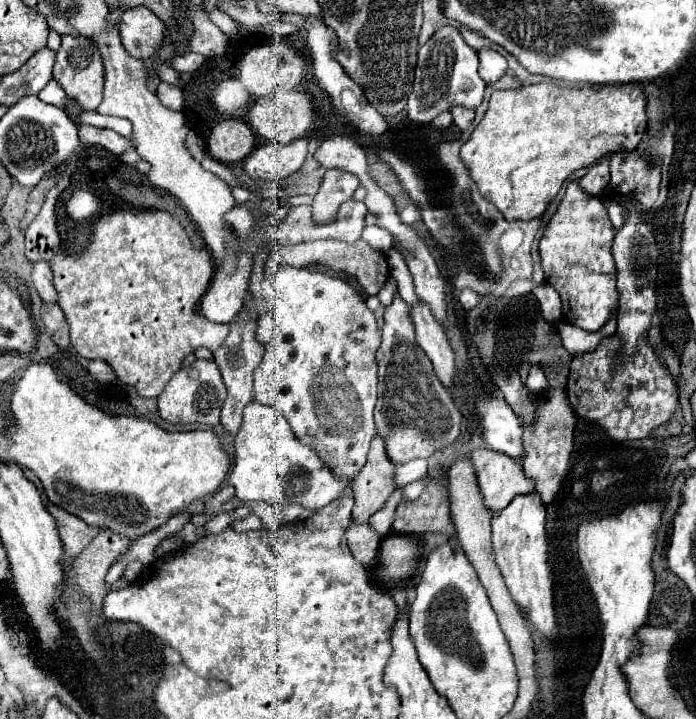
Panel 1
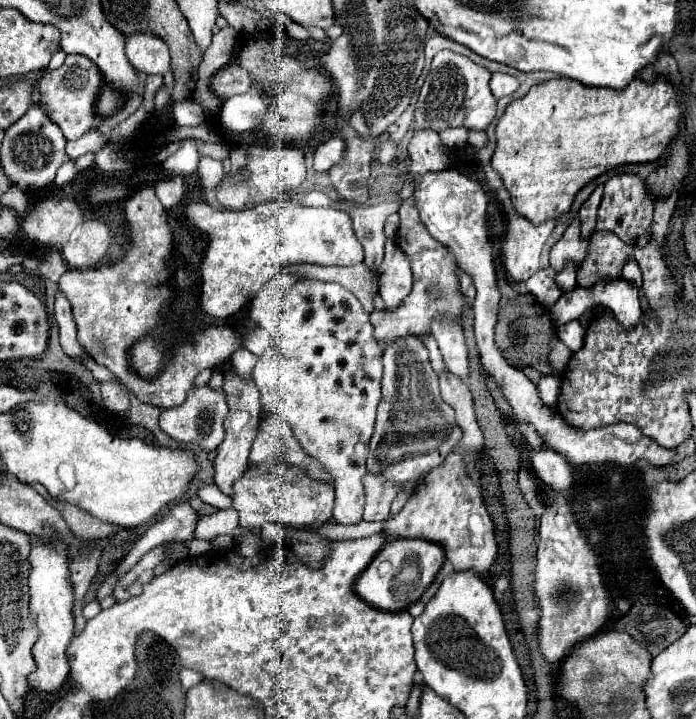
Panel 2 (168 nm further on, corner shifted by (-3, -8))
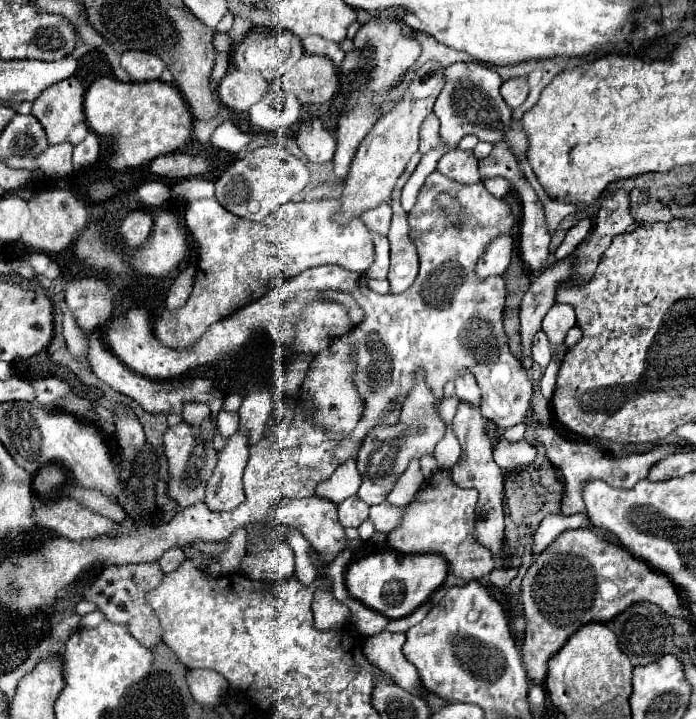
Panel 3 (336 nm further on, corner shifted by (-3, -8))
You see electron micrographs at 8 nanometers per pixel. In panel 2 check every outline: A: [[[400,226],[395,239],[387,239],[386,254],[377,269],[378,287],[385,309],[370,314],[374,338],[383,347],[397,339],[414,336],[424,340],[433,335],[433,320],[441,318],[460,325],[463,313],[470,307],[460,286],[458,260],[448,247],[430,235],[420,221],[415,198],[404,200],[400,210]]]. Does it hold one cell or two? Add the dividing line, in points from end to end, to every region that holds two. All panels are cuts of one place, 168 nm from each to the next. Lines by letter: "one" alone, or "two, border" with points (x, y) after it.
A: two, border (395, 239), (410, 264), (412, 285), (409, 292), (395, 307), (391, 310), (385, 308)

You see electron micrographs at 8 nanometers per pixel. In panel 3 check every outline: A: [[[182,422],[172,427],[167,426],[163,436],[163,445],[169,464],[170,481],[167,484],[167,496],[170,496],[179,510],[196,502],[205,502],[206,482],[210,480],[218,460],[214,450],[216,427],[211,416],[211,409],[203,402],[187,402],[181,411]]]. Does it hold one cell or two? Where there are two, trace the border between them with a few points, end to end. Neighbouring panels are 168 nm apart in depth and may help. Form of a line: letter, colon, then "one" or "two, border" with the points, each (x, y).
A: two, border (210, 416), (205, 417), (196, 425), (192, 425), (185, 420), (183, 421)

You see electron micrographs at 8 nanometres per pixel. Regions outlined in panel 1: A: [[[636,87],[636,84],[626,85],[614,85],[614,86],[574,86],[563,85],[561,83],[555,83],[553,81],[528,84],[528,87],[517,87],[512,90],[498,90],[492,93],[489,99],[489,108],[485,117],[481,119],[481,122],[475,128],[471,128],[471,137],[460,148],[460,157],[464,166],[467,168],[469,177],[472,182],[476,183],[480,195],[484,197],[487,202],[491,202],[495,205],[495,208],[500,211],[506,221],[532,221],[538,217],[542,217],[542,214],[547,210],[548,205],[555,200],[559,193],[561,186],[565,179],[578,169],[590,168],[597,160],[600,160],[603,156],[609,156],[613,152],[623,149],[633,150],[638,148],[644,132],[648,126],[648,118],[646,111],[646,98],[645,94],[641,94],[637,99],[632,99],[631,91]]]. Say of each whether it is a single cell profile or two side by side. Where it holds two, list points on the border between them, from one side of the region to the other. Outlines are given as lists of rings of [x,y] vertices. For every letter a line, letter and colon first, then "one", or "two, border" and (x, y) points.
A: one

